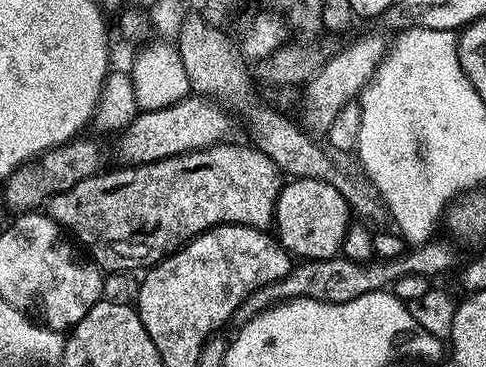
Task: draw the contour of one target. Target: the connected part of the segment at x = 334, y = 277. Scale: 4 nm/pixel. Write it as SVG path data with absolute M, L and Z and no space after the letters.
M421 244L418 248L410 247L399 257L390 260L374 258L367 264L351 262L340 254L322 260L301 260L290 267L289 273L282 280L271 282L250 294L233 315L232 323L237 326L243 325L268 306L280 303L282 300L298 300L301 296L328 304L351 302L351 298L359 298L368 292L388 289L405 275L419 274L436 278L440 272L447 271L452 264L453 256L445 244Z

